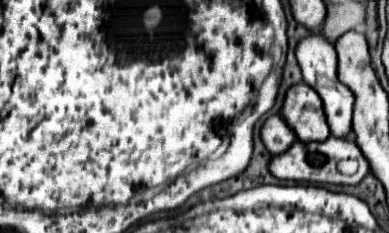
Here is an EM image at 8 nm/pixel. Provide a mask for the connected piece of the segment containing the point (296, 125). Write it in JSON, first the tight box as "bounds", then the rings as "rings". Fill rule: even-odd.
{"bounds":[281,84,331,142],"rings":[[[295,84],[287,90],[281,106],[281,118],[303,142],[321,142],[331,134],[323,102],[307,84]],[[307,106],[313,106],[313,110],[307,110]]]}

